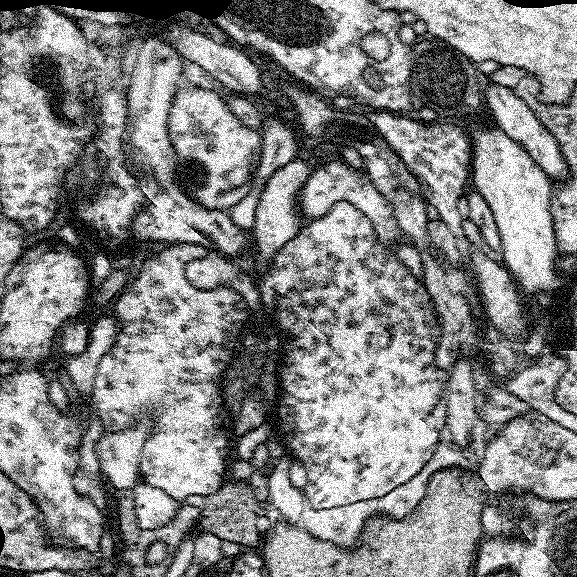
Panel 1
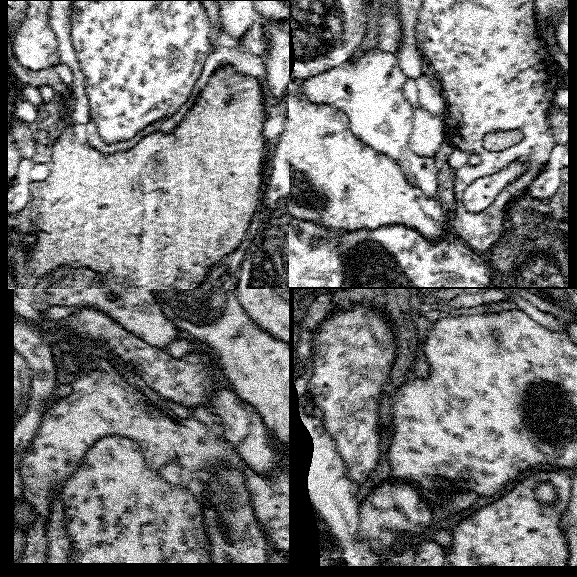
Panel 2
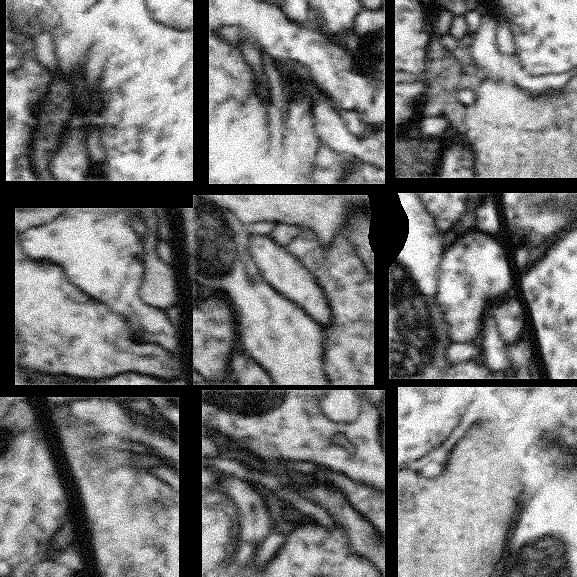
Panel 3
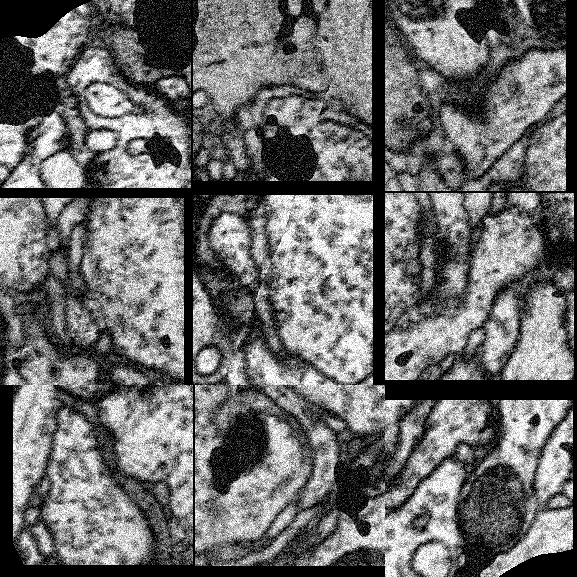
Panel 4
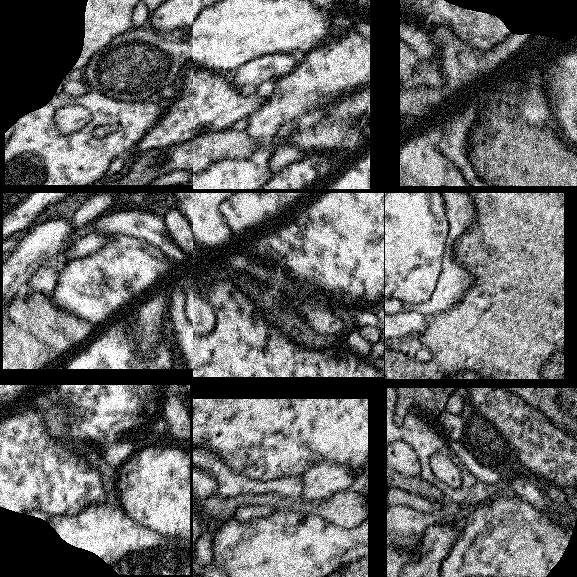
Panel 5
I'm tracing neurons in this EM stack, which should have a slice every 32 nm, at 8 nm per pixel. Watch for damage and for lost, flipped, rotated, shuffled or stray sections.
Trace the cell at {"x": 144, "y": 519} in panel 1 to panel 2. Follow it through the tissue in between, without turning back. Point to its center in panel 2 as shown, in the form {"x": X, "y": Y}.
{"x": 457, "y": 159}

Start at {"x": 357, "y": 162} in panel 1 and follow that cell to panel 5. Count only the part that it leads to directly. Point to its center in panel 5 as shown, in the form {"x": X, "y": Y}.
{"x": 176, "y": 177}

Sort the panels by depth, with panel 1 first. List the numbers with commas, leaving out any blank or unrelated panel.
1, 5, 3, 4, 2

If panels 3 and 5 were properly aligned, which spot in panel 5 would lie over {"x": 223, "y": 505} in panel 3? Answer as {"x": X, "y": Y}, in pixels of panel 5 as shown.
{"x": 118, "y": 245}

